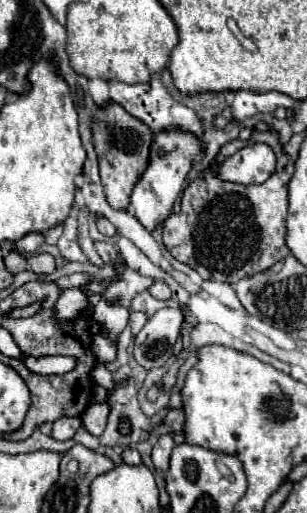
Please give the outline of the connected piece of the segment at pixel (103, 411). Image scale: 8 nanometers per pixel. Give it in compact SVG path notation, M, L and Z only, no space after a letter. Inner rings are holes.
M95 403L89 407L89 413L85 413L81 419L83 419L83 425L89 433L93 435L101 435L103 429L106 427L107 417L109 417L109 403Z

